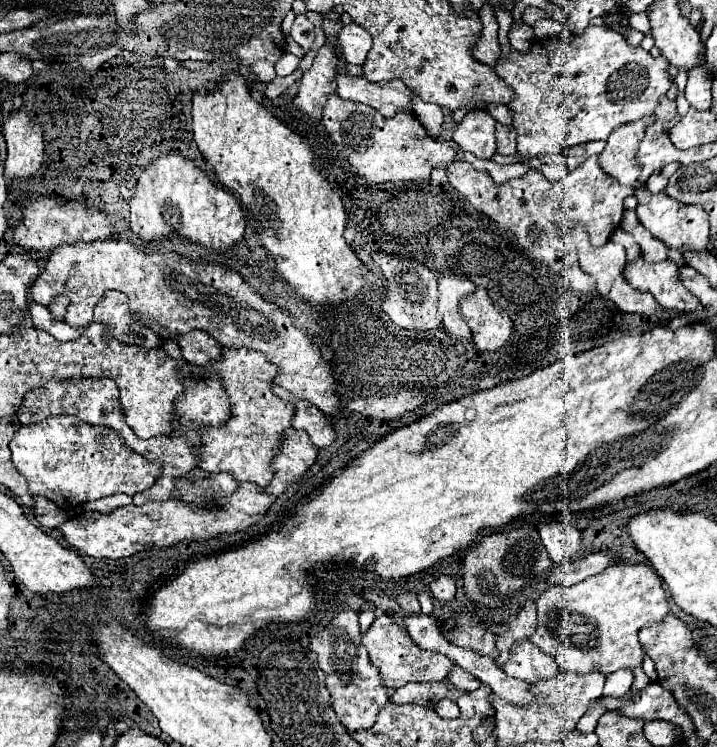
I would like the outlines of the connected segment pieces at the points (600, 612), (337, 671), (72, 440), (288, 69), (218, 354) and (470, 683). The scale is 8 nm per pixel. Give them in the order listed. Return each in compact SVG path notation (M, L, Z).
M642 563L614 565L576 585L550 587L536 599L536 607L538 625L530 641L552 655L560 671L600 671L604 675L642 665L644 649L638 641L638 631L652 621L662 621L670 613L660 575Z
M350 607L336 609L332 621L310 639L310 649L318 655L318 665L324 671L326 689L330 693L332 709L338 721L348 731L370 729L376 721L376 715L386 705L388 695L386 687L382 687L382 679L376 667L370 665L368 651L362 645L362 633L358 625L358 613Z
M48 417L38 425L22 425L10 441L12 463L28 479L30 493L52 499L62 509L102 499L114 493L146 491L162 473L158 461L138 457L122 445L122 437L106 425L86 425L78 417Z
M286 51L286 53L278 59L278 63L276 63L276 75L286 77L286 75L290 75L292 71L296 71L298 65L300 65L300 59L298 59L296 55L292 55L292 53Z
M190 331L188 335L178 337L178 345L182 357L192 365L208 365L224 359L222 345L218 345L218 341L206 331Z
M454 665L454 669L450 671L448 679L450 679L450 683L452 683L456 689L460 689L460 691L474 691L474 689L480 687L480 681L478 681L472 673L466 673L466 671L464 671L462 667L458 667L458 665Z

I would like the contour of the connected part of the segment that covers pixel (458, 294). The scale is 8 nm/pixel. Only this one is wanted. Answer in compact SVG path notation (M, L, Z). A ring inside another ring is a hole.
M446 273L438 277L438 319L448 329L456 329L464 335L464 341L472 341L466 321L458 313L458 301L472 293L478 285L468 277L458 277L458 273Z

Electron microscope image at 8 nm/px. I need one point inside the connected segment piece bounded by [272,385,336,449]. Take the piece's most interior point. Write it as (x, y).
(308, 417)

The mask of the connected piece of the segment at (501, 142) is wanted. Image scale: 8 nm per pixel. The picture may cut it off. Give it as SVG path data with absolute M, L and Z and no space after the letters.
M496 125L496 145L500 155L512 155L516 151L516 129L512 125Z

